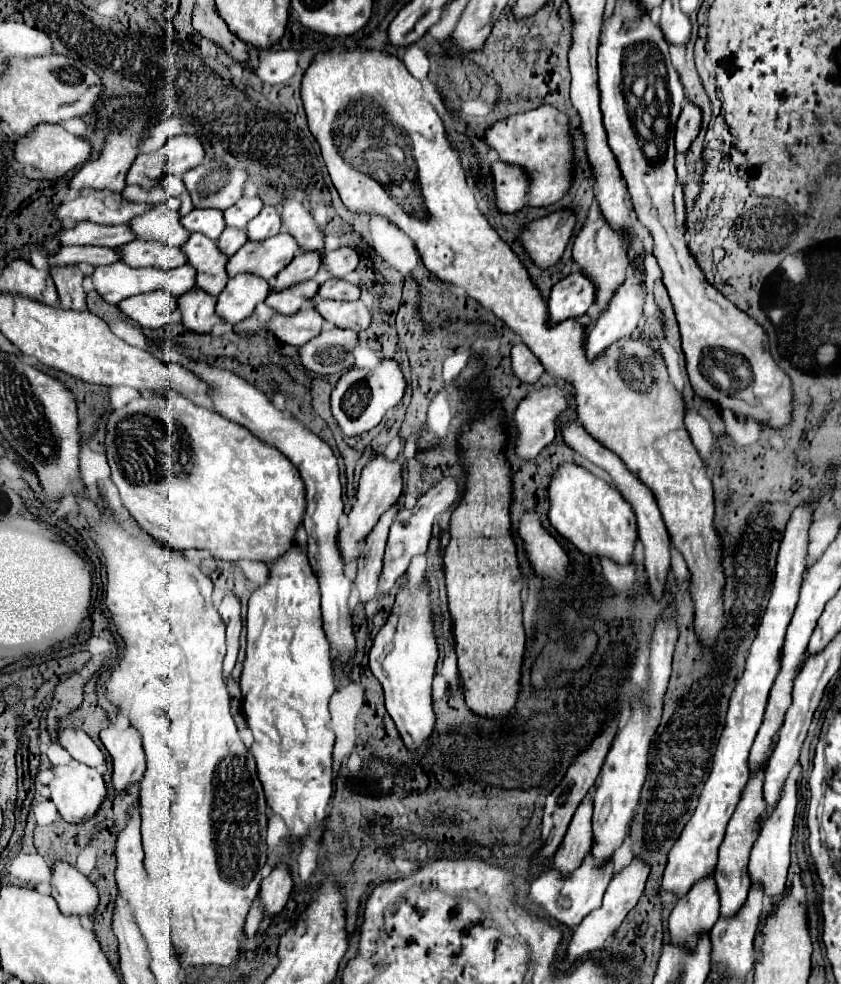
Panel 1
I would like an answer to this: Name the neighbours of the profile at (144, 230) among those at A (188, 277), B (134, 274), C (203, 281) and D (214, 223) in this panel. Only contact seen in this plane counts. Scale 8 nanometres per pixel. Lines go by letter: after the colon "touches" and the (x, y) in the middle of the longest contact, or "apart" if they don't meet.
A: apart
B: apart
C: touches (186, 240)
D: touches (184, 226)

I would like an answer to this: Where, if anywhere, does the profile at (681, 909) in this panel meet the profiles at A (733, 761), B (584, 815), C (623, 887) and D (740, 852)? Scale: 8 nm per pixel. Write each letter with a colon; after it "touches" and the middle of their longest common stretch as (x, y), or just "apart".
A: touches (694, 883)
B: apart
C: apart
D: touches (718, 892)

